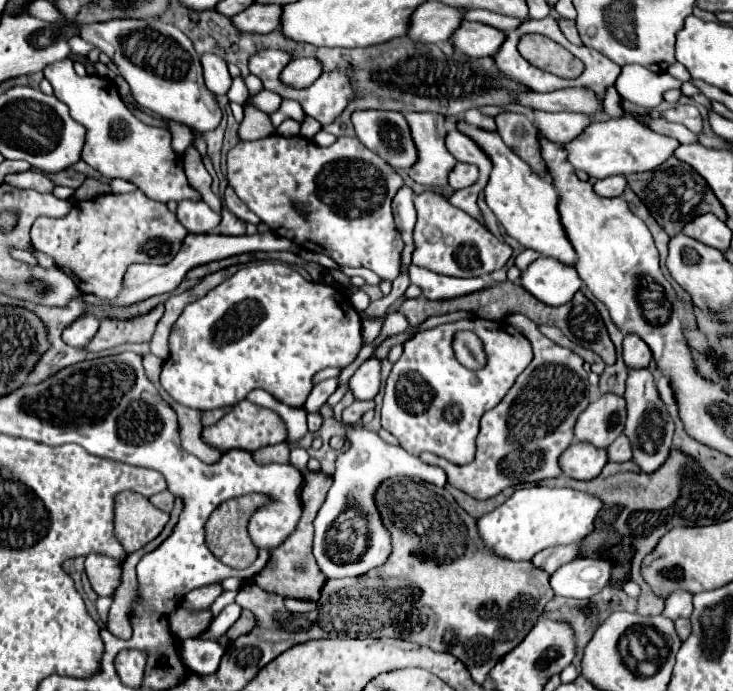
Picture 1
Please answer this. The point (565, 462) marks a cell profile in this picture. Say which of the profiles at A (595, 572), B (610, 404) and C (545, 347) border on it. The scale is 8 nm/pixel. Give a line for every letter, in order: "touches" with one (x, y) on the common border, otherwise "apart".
A: apart
B: touches (589, 444)
C: touches (558, 458)

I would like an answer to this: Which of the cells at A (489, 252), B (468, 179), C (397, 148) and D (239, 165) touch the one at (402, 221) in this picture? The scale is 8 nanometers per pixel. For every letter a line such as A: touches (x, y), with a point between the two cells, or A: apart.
A: touches (415, 220)
B: apart
C: apart
D: touches (393, 218)

